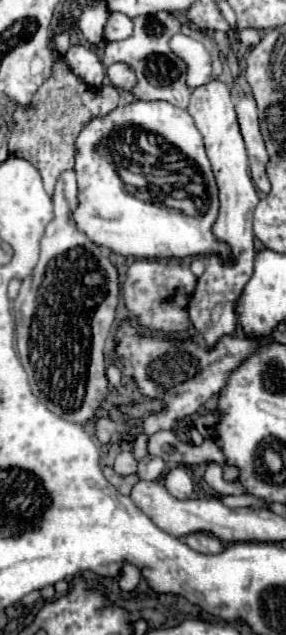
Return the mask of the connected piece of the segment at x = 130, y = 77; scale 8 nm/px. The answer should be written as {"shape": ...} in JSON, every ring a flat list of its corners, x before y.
{"shape":[[113,64,113,78,111,78,111,82,117,88,131,90,135,86,135,74,127,66,123,66,123,64]]}

